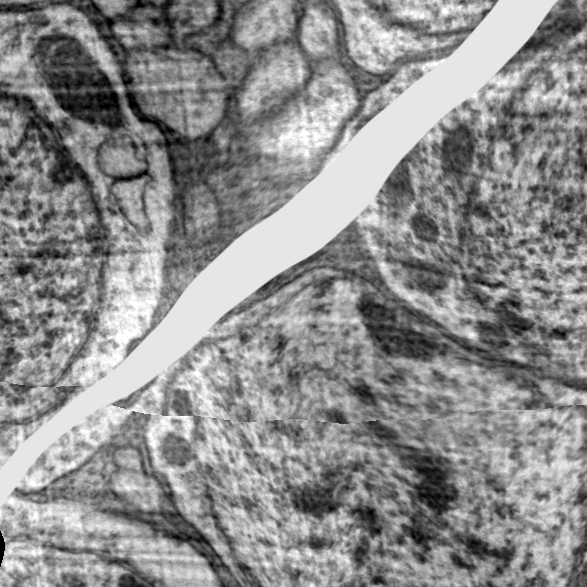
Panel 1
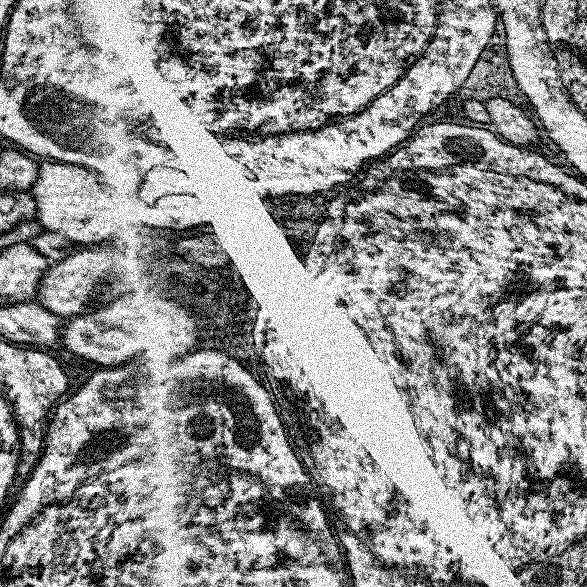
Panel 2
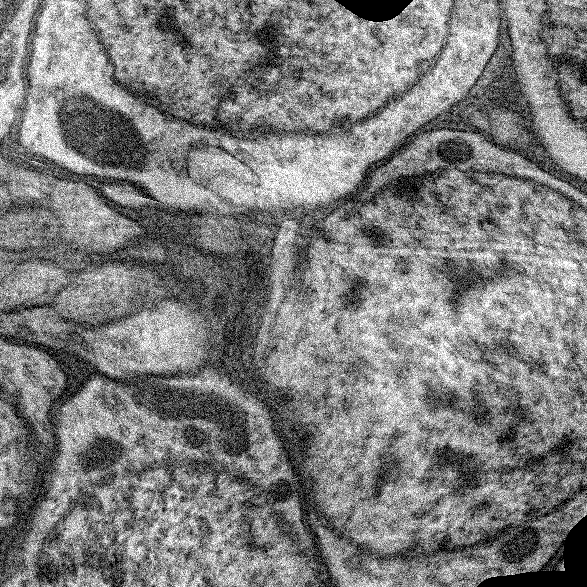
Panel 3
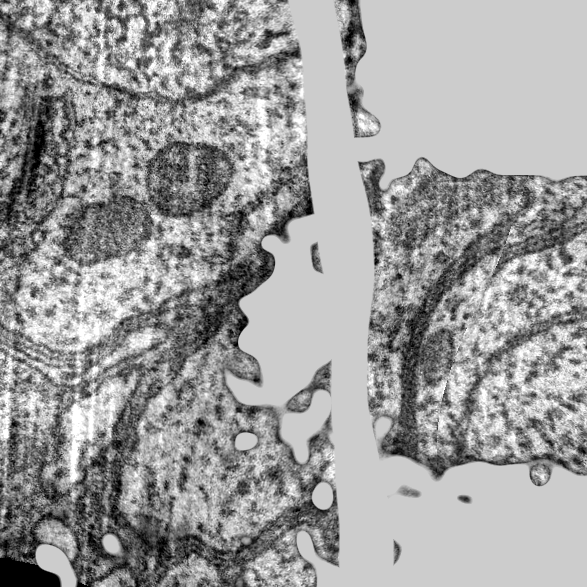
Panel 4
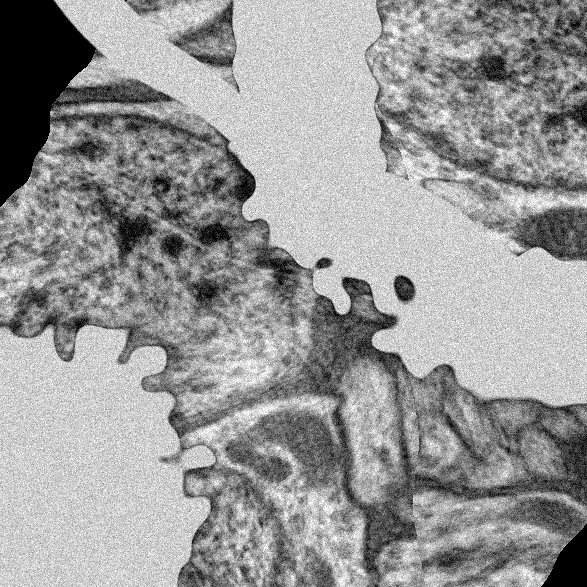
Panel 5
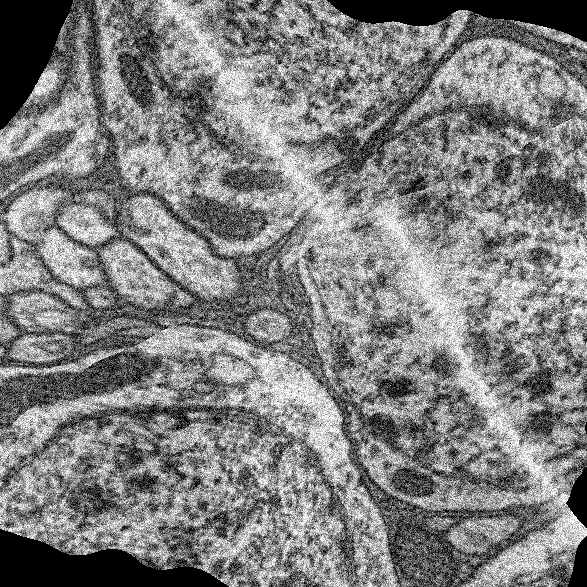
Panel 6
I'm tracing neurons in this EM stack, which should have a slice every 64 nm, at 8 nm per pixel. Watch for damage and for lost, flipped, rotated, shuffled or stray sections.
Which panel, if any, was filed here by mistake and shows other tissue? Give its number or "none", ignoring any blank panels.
4

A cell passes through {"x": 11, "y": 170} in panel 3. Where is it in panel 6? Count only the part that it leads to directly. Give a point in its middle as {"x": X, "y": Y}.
{"x": 27, "y": 348}

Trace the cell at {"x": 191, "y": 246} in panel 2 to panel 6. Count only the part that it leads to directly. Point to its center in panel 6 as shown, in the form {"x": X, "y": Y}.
{"x": 269, "y": 324}

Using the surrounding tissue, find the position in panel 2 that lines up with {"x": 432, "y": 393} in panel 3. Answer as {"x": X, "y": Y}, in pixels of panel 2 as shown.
{"x": 456, "y": 393}

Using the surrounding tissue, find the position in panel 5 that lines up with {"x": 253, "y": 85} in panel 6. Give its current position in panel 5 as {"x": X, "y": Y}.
{"x": 227, "y": 533}

